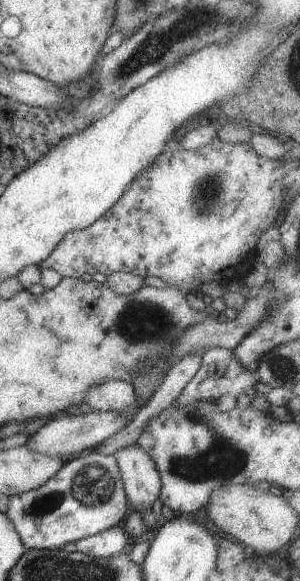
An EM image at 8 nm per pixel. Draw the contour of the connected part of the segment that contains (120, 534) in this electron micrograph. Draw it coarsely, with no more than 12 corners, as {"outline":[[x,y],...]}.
{"outline":[[122,525],[75,542],[79,553],[119,555],[132,541]]}

